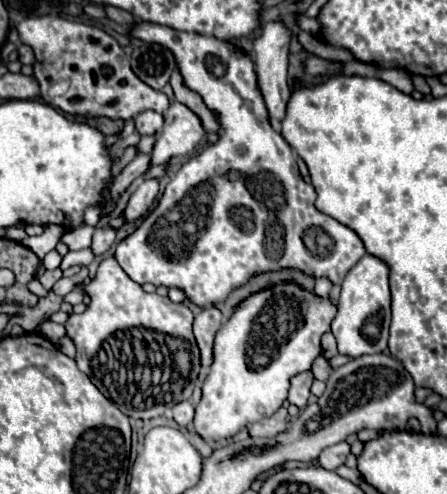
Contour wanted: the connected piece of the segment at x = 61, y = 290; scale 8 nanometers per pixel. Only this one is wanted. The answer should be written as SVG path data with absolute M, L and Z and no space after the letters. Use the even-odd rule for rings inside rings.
M82 268L82 272L76 274L76 276L72 276L72 278L60 278L60 282L54 286L54 292L60 294L60 296L64 296L64 294L68 294L70 290L74 290L74 286L76 286L78 282L82 282L86 276L88 276L88 268Z

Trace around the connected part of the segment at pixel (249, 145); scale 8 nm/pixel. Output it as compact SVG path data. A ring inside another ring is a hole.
M136 22L136 26L132 28L132 36L144 42L164 44L166 48L172 50L178 68L184 76L184 84L194 92L198 92L204 98L206 106L218 116L220 138L216 144L204 148L202 154L194 156L174 174L158 206L126 240L118 244L116 260L122 266L122 270L138 284L150 282L154 286L166 286L168 290L178 288L192 304L200 308L224 302L232 290L248 284L258 274L284 270L284 268L300 270L312 278L324 276L332 284L342 284L348 270L366 254L364 244L354 230L316 210L314 186L302 180L292 148L268 120L250 56L248 54L236 56L238 48L232 42L218 40L212 36L200 36L192 32L180 32L162 24ZM170 210L200 210L196 224L198 232L194 238L190 238L194 240L194 244L186 258L170 260L170 254L164 252L164 246L152 244L150 240L152 226L156 224L158 218L164 218Z

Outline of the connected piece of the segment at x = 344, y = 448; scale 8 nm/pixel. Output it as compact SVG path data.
M346 442L334 444L324 448L324 452L320 452L318 456L318 464L326 470L336 470L338 466L342 466L346 462L346 456L350 454L350 446Z

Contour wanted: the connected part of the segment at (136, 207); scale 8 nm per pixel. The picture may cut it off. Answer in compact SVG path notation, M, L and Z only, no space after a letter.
M146 180L144 184L140 184L132 192L132 196L130 196L130 200L128 200L128 204L126 204L124 212L122 212L124 222L126 224L134 222L140 216L144 216L146 212L150 212L150 208L154 206L156 196L158 196L158 180Z

